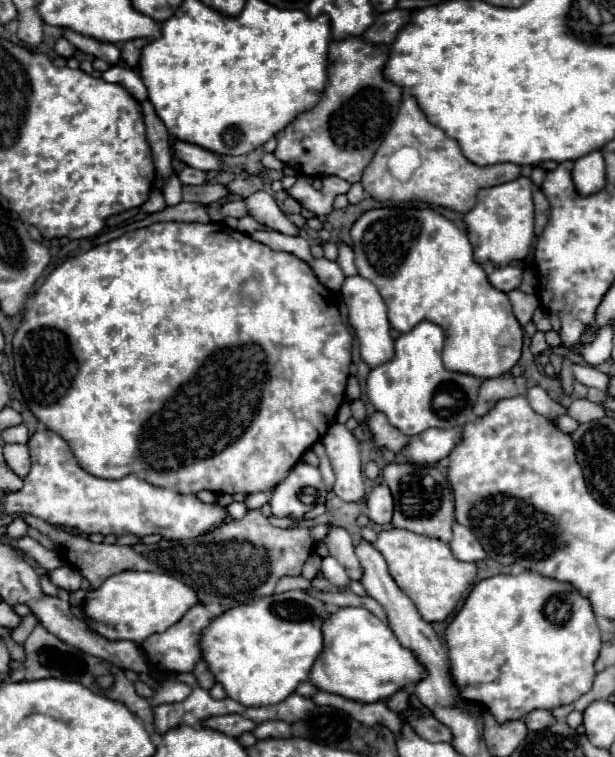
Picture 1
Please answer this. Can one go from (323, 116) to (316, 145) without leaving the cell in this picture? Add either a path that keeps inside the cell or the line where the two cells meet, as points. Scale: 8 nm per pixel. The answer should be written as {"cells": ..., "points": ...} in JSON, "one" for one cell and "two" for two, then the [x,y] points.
{"cells":"one","points":[[322,131]]}

